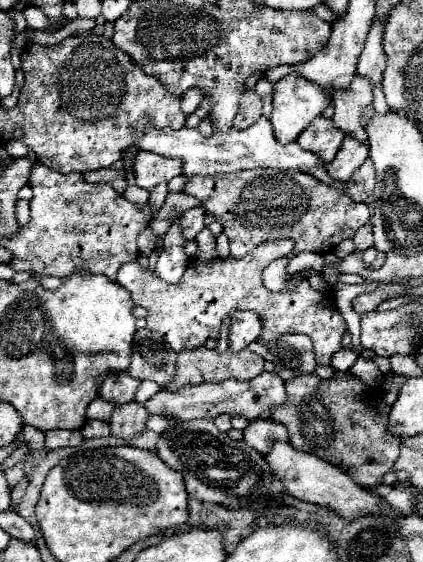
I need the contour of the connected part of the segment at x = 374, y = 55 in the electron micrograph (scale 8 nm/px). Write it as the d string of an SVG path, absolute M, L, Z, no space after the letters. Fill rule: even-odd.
M374 19L358 61L358 73L364 75L372 85L382 79L382 73L386 69L386 53L382 49L382 33L384 33L384 21Z

